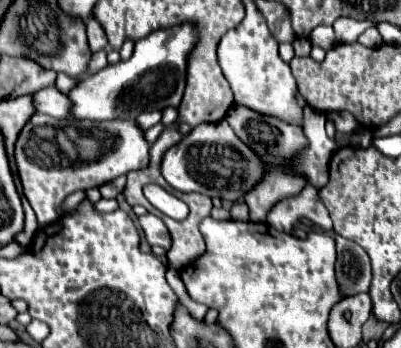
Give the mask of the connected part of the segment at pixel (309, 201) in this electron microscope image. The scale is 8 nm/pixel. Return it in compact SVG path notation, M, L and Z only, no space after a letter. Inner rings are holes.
M307 185L297 197L291 199L283 199L279 201L267 215L267 223L283 233L291 233L291 227L299 221L299 219L309 219L315 225L319 225L325 231L333 231L333 223L329 219L327 209L323 207L323 203L317 197L317 189Z

